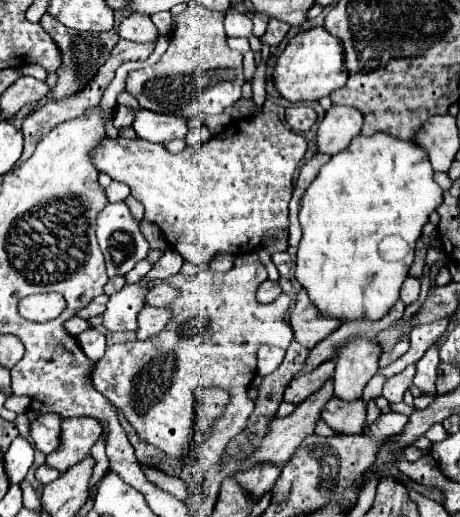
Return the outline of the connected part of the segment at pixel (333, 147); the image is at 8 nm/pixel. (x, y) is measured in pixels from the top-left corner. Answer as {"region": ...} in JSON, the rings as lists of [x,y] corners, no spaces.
{"region":[[[330,107],[324,121],[318,127],[318,153],[336,155],[346,149],[354,137],[360,135],[362,129],[362,113],[354,107]]]}

